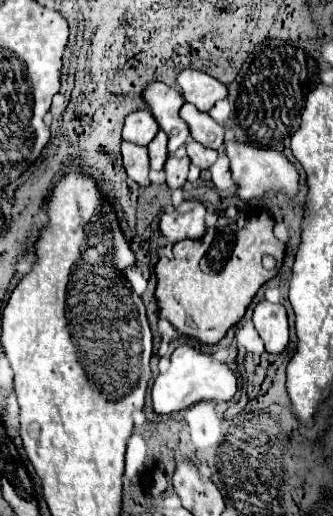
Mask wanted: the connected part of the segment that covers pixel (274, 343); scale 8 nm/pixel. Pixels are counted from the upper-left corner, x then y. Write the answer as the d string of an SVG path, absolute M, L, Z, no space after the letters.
M259 302L253 312L253 324L259 336L265 342L265 350L271 354L279 354L289 344L289 326L287 326L287 312L283 304L273 302Z

